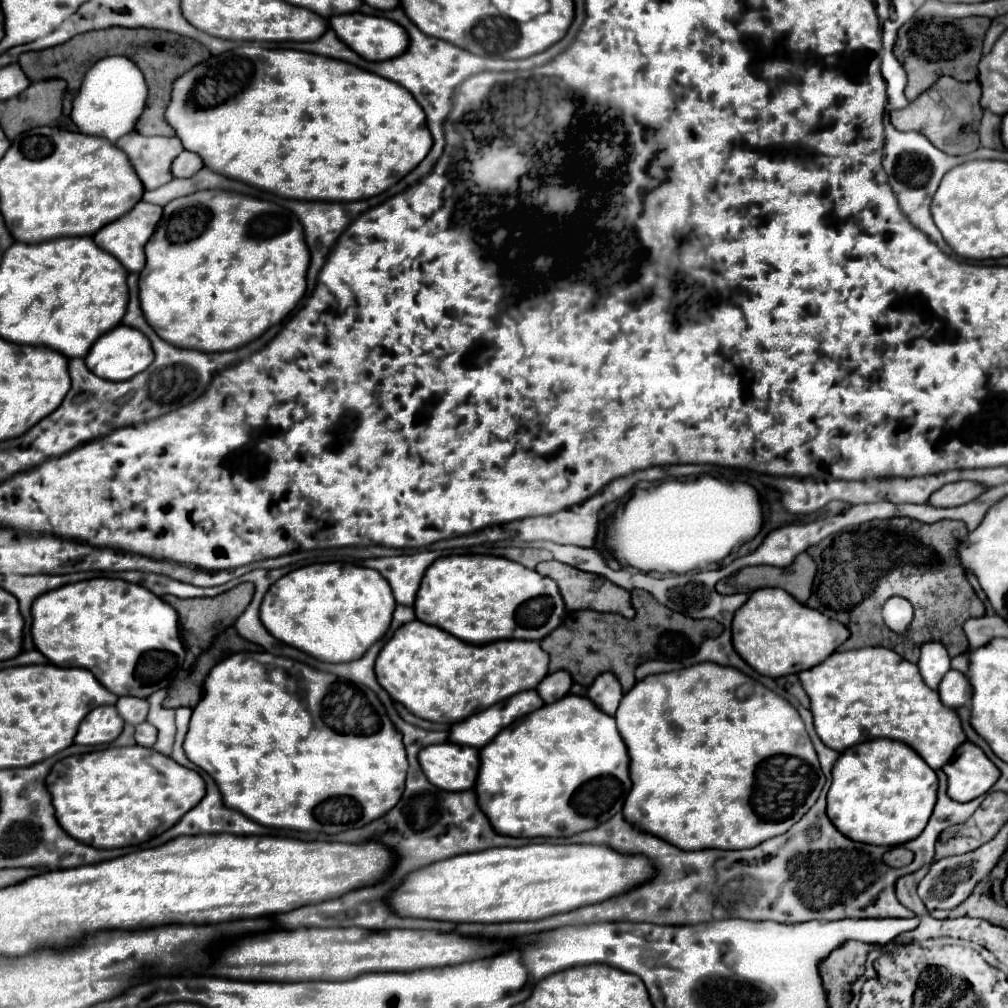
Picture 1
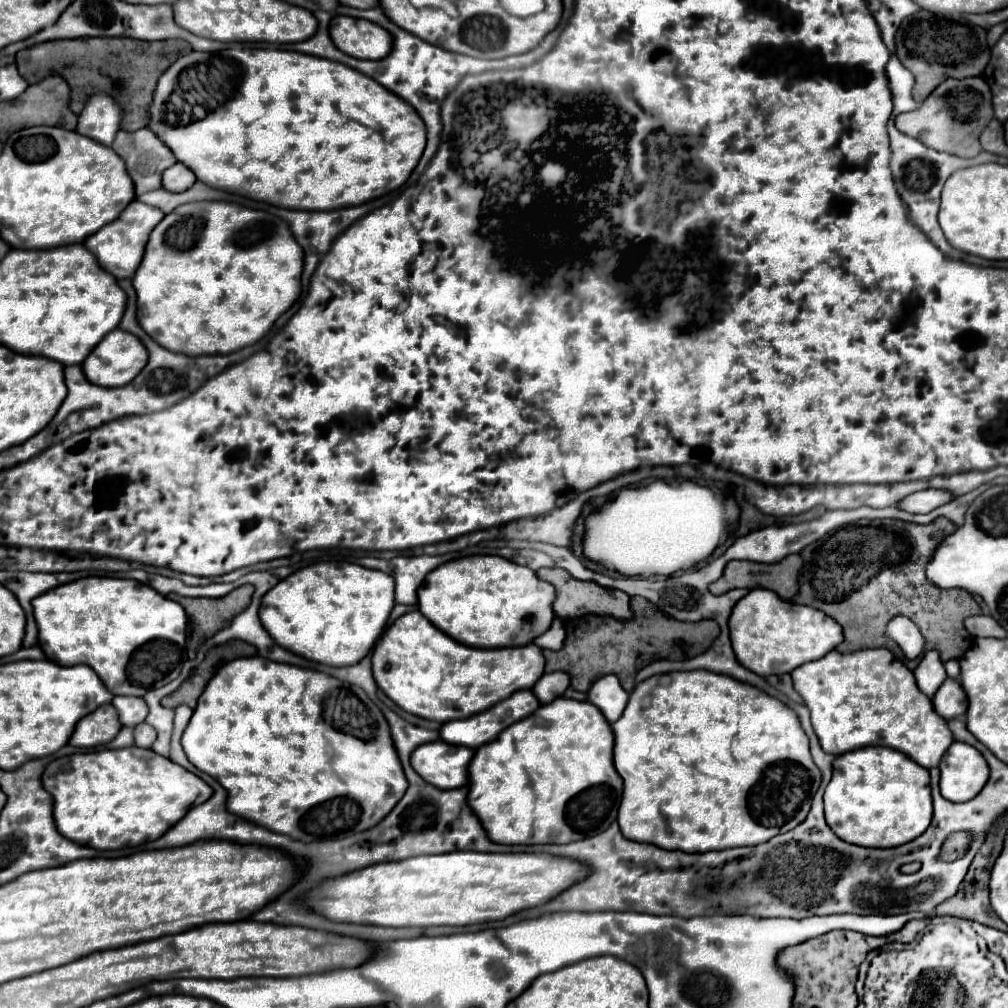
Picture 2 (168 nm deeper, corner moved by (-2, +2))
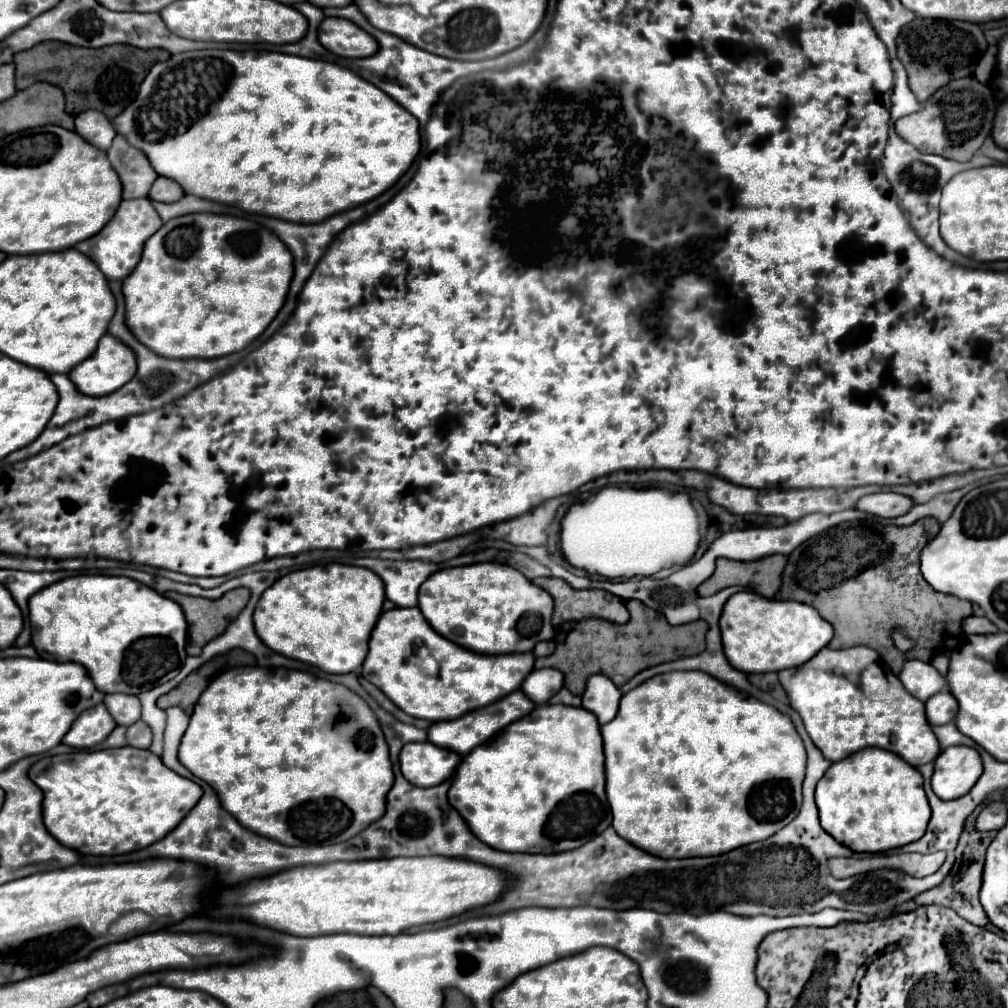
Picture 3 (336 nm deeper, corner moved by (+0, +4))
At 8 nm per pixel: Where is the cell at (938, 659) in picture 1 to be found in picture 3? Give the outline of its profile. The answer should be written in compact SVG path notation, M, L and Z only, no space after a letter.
M907 660L899 674L899 680L909 694L923 702L945 688L945 678L931 664L921 660Z

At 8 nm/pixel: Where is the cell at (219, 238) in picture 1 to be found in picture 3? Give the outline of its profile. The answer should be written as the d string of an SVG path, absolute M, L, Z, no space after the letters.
M187 214L173 218L165 222L159 232L155 232L147 242L141 256L141 262L135 266L135 270L123 280L123 296L125 296L125 322L131 330L131 334L145 344L149 350L153 350L159 356L165 358L221 358L225 354L241 352L245 346L249 346L257 336L265 332L265 328L271 324L271 320L277 316L277 312L283 306L283 300L287 296L289 284L293 278L293 256L285 252L285 244L281 244L275 236L269 236L269 230L265 226L259 226L253 220L235 218L235 216L223 216L223 214Z

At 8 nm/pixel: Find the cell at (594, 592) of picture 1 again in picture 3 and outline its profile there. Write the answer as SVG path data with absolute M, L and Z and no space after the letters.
M537 578L533 584L547 590L555 600L555 626L583 618L601 618L613 624L625 624L629 620L625 602L605 590L575 590L559 578Z

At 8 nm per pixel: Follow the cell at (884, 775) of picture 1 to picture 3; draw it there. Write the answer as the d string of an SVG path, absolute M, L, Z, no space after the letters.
M863 748L853 756L831 764L815 790L819 824L837 842L853 852L883 854L917 842L931 818L923 790L923 776L897 754L881 748Z

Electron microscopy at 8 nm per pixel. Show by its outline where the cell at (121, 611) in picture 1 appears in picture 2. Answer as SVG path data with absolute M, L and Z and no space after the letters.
M89 576L37 596L33 600L33 608L39 628L39 644L45 650L47 659L61 666L91 666L111 692L151 690L179 676L179 666L185 658L187 614L177 602L161 596L147 584L125 578Z

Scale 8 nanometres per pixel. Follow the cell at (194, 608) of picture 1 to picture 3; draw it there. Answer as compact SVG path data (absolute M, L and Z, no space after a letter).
M247 588L229 590L219 600L207 600L207 598L193 598L183 596L177 592L167 592L167 598L175 600L187 618L189 624L189 644L187 654L197 656L201 654L203 646L225 632L225 628L239 616L239 612L245 608L249 600Z

